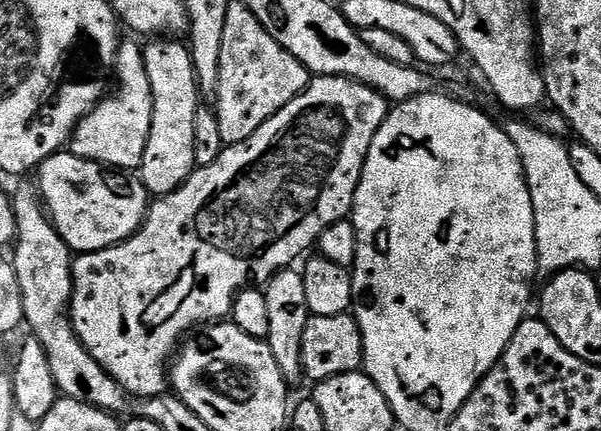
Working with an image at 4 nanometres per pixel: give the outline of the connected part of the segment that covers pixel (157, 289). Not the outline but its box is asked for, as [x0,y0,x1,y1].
[70,75,390,400]

